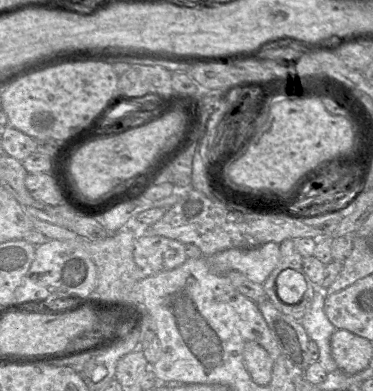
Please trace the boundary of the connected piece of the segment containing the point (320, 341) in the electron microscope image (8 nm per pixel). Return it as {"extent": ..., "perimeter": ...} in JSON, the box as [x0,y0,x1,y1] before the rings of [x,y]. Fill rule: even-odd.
{"extent":[300,285,337,373],"perimeter":[[[315,285],[312,304],[300,320],[300,323],[309,338],[314,341],[319,348],[318,362],[327,373],[331,373],[337,370],[337,365],[331,351],[331,337],[336,328],[324,312],[324,302],[327,295],[327,289],[322,288],[320,285]]]}

